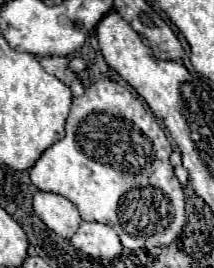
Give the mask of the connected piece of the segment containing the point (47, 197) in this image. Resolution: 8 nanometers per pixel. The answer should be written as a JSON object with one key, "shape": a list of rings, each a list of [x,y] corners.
{"shape":[[[39,190],[33,196],[33,210],[57,236],[67,240],[77,232],[81,224],[77,208],[67,198],[53,192]]]}

